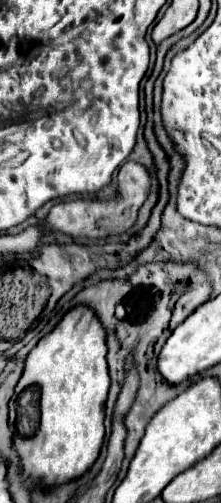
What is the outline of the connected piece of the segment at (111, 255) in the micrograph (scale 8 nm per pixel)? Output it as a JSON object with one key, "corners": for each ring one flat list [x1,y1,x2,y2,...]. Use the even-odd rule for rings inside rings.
{"corners":[[148,143,154,161,156,161,156,171,158,171,158,181,160,181,160,199,156,203,156,207,152,209,152,217,148,221,148,225,134,237,130,239,128,245,124,243,108,243,108,245,88,245,88,247,80,247,80,245,42,245,40,249,40,257,30,261,30,267,34,271,38,271,40,275,44,275,48,279,48,285,52,287,54,295,64,295,66,291,70,291,76,283,88,279,92,273,96,273,98,269,118,269,128,265,130,261,134,261,134,257,138,253,142,253,156,237,156,233,162,227,162,211,168,203,168,173,170,173,170,159,166,157,166,151,162,149,160,143]]}

